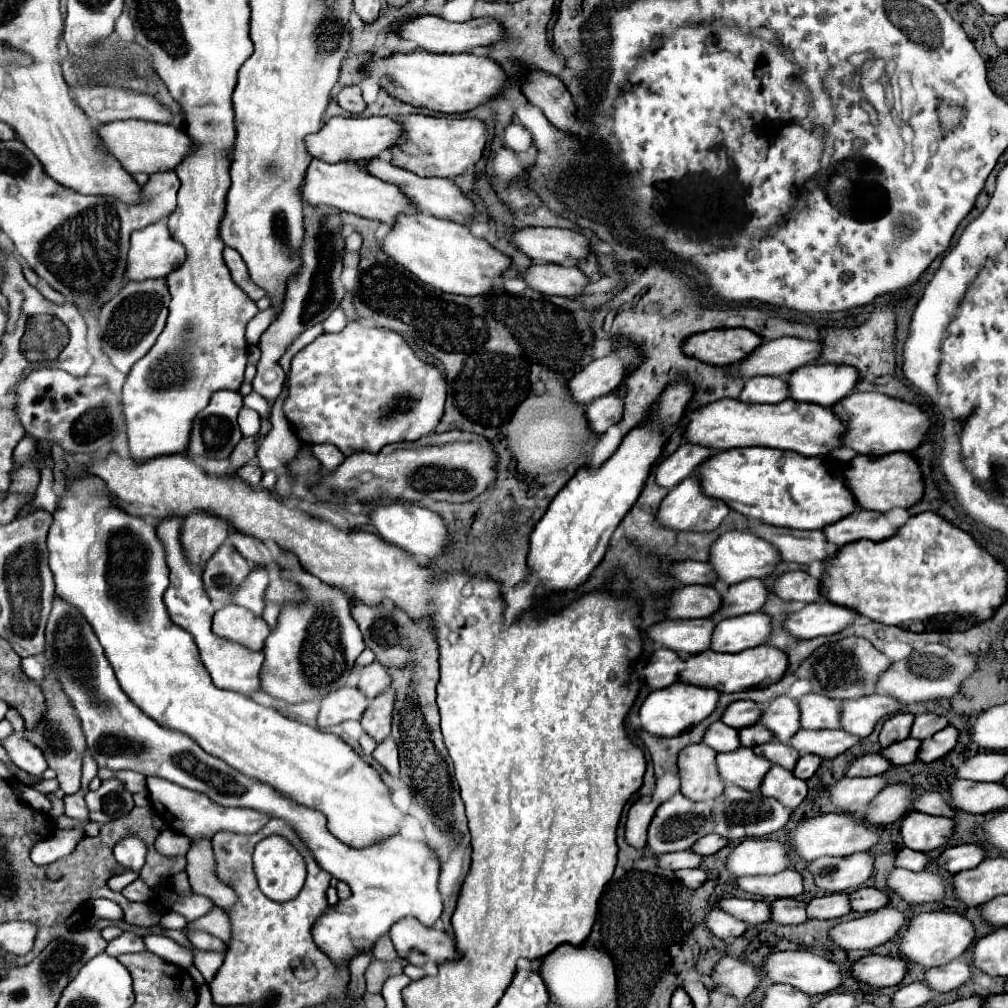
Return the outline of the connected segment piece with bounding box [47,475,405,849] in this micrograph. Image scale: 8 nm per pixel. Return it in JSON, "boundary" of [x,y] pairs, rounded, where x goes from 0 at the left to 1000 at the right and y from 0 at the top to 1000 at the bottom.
{"boundary":[[[82,471],[64,485],[59,505],[53,509],[47,543],[49,561],[57,578],[57,592],[82,608],[104,644],[104,652],[114,664],[120,684],[142,707],[154,713],[160,721],[184,727],[201,745],[217,751],[237,767],[271,781],[275,787],[305,803],[318,805],[324,813],[324,824],[336,830],[338,836],[346,836],[346,840],[368,840],[396,826],[402,809],[390,799],[386,781],[378,775],[374,763],[362,757],[338,731],[285,713],[273,703],[253,697],[245,689],[215,684],[209,678],[209,672],[197,656],[189,630],[180,622],[174,622],[166,610],[162,588],[168,580],[168,563],[164,557],[164,543],[158,537],[152,519],[116,505],[108,495],[102,477]]]}

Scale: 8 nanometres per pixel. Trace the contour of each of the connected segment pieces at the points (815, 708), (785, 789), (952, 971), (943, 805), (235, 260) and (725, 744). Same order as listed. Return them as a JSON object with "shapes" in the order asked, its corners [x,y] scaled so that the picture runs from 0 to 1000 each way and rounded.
{"shapes":[[[[803,688],[793,693],[797,723],[834,723],[832,709],[834,695],[820,693],[820,689]]],[[[767,759],[759,769],[753,785],[761,791],[773,793],[781,803],[789,803],[801,791],[801,775],[789,771],[787,765]]],[[[955,949],[936,957],[936,959],[926,959],[920,961],[918,973],[928,981],[928,983],[943,983],[953,979],[963,971],[963,957],[955,953]]],[[[916,785],[908,793],[906,803],[920,807],[920,809],[934,809],[934,811],[943,811],[943,813],[949,809],[949,805],[930,785]]],[[[223,245],[221,247],[221,257],[223,257],[223,261],[225,261],[227,269],[229,269],[231,279],[245,291],[247,297],[257,299],[259,295],[265,293],[265,289],[261,289],[261,285],[255,285],[255,281],[251,281],[251,277],[247,275],[247,269],[245,269],[245,265],[243,265],[237,251],[231,251],[229,245]]],[[[709,715],[709,717],[701,723],[701,727],[699,727],[699,731],[697,731],[697,737],[701,737],[705,743],[709,743],[709,745],[713,745],[713,747],[729,745],[729,743],[735,741],[735,737],[733,737],[733,727],[731,727],[729,723],[725,723],[725,721],[721,721],[721,719],[715,717],[715,715]]]]}

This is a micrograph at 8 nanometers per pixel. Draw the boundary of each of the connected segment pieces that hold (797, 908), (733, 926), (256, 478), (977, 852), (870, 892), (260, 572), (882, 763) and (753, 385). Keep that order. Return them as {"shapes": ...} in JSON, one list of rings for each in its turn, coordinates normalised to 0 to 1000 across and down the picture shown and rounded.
{"shapes":[[[[769,892],[765,896],[767,914],[769,916],[777,916],[777,918],[799,916],[799,914],[803,914],[799,900],[801,898],[797,894],[791,894],[791,892]]],[[[707,902],[701,912],[699,912],[703,924],[707,928],[711,928],[713,932],[723,932],[725,930],[733,930],[737,928],[737,924],[741,924],[741,916],[737,916],[735,912],[729,912],[727,908],[721,908],[719,904]]],[[[245,459],[245,461],[237,463],[233,469],[235,469],[237,475],[241,475],[243,479],[247,479],[247,481],[251,481],[251,483],[253,483],[253,481],[259,477],[259,473],[261,473],[259,463],[253,461],[253,459]]],[[[955,836],[949,840],[941,840],[932,850],[932,860],[941,866],[951,866],[959,862],[967,862],[977,852],[977,842],[967,836]]],[[[856,880],[856,882],[842,886],[842,892],[844,892],[846,904],[862,906],[862,904],[870,904],[870,902],[878,900],[882,896],[882,886],[872,884],[868,880]]],[[[251,564],[243,578],[231,590],[231,598],[247,604],[251,610],[259,612],[263,602],[263,584],[267,580],[265,564]]],[[[874,747],[856,749],[844,757],[840,763],[842,771],[864,771],[864,769],[876,769],[884,761],[884,755],[876,753]]],[[[745,374],[735,388],[737,400],[775,400],[783,394],[781,378],[773,374]]]]}

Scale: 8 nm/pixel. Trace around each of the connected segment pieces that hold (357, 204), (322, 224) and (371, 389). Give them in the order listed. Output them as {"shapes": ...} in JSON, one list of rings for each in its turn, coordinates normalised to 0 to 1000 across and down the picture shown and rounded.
{"shapes":[[[[311,158],[307,162],[303,182],[299,186],[299,195],[307,203],[324,203],[332,205],[336,209],[352,211],[356,215],[364,215],[382,223],[388,223],[394,213],[398,211],[414,211],[416,207],[408,197],[400,197],[400,191],[396,186],[388,186],[388,182],[380,182],[378,178],[372,178],[370,174],[364,174],[364,170],[358,170],[350,162],[320,162],[318,158]]],[[[311,205],[303,217],[303,235],[299,243],[299,265],[285,279],[285,289],[281,295],[279,311],[267,322],[267,326],[257,336],[259,356],[255,360],[255,372],[251,376],[251,388],[267,396],[269,400],[279,392],[283,380],[283,368],[277,362],[277,356],[283,352],[287,342],[313,320],[320,320],[330,307],[336,305],[336,299],[342,293],[342,285],[338,281],[342,239],[338,235],[338,215],[332,207]]],[[[346,318],[344,324],[338,330],[320,330],[316,332],[311,340],[307,340],[303,346],[299,346],[291,356],[289,356],[289,368],[285,374],[285,396],[281,400],[281,410],[285,414],[285,418],[289,420],[291,430],[303,438],[303,439],[328,439],[332,443],[336,443],[336,447],[340,451],[348,451],[352,447],[366,447],[366,449],[374,449],[380,441],[384,439],[394,439],[394,438],[414,438],[420,432],[426,432],[432,428],[438,412],[439,412],[439,402],[441,402],[441,390],[443,390],[443,378],[438,366],[424,362],[420,358],[416,358],[410,350],[410,346],[400,338],[398,332],[394,332],[392,328],[384,328],[384,326],[372,326],[372,324],[362,324],[356,318]]]]}

